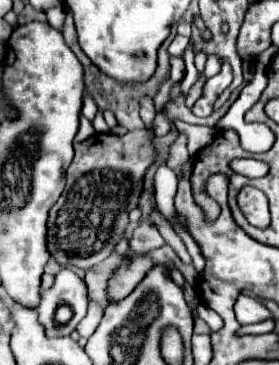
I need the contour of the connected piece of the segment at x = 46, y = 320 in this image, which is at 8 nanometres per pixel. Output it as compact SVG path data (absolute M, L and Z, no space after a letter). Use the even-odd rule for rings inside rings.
M62 268L56 278L54 284L48 290L40 292L40 306L38 306L38 314L40 314L40 322L46 328L46 334L50 336L66 336L70 334L78 322L86 316L86 302L88 302L88 288L86 282L72 270L72 268ZM60 304L68 304L72 308L72 318L66 324L56 324L54 322L54 312Z

